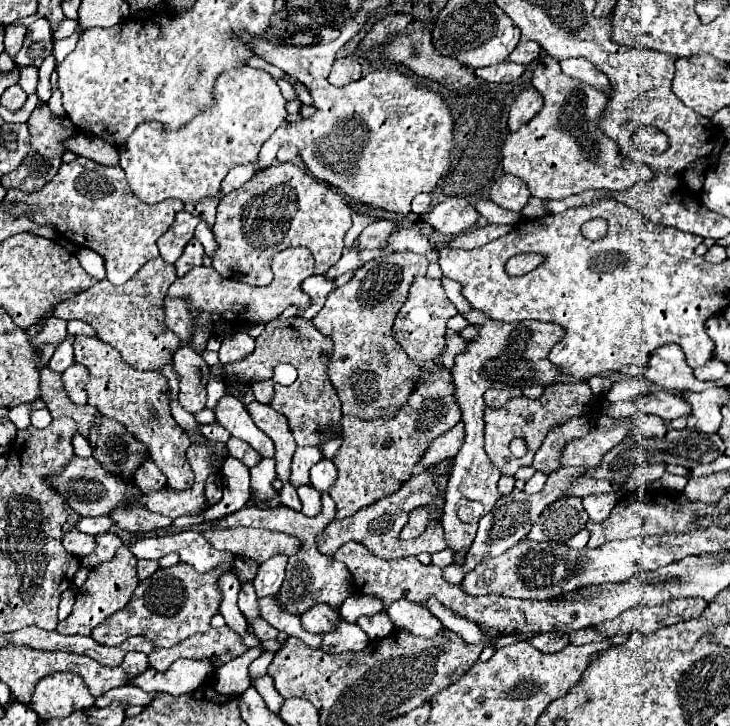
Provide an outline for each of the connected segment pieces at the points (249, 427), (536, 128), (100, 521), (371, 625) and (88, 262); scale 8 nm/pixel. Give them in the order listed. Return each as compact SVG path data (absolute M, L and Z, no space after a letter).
M224 395L218 401L214 415L222 427L226 427L234 437L246 441L262 457L274 457L276 449L272 449L272 439L266 433L260 433L260 429L256 429L252 417L248 417L248 411L244 409L240 399Z
M544 57L538 67L534 69L532 85L536 91L544 97L544 109L528 121L528 125L522 125L518 131L510 133L504 141L502 147L502 167L506 173L520 177L522 181L528 183L530 193L540 199L564 199L574 193L582 193L588 189L610 189L610 191L620 191L620 189L630 189L638 181L650 181L652 173L648 165L640 165L636 161L628 161L628 157L620 157L620 149L616 149L616 141L604 137L600 133L600 117L604 117L604 109L608 103L608 97L594 87L570 79L560 71L560 65L554 57Z
M80 517L76 521L76 527L88 535L98 535L112 527L112 519L110 517Z
M384 611L372 615L372 617L360 617L356 621L356 625L370 637L370 641L376 641L376 639L384 639L388 633L392 633L394 625L392 621L386 617Z
M84 247L84 249L80 249L80 251L76 253L76 257L80 259L82 267L84 267L94 279L100 281L100 279L106 277L106 261L104 261L104 257L98 255L96 251Z

